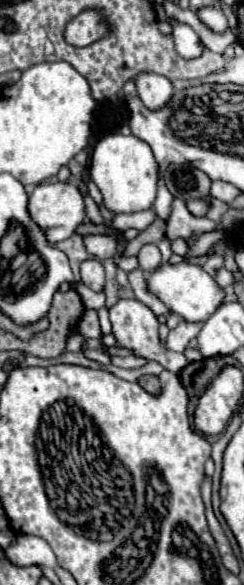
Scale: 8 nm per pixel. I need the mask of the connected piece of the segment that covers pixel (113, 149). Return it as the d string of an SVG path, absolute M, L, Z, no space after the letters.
M108 133L104 135L92 153L90 177L98 185L104 197L104 207L110 213L134 213L150 209L156 199L158 165L150 151L150 145L134 135Z

